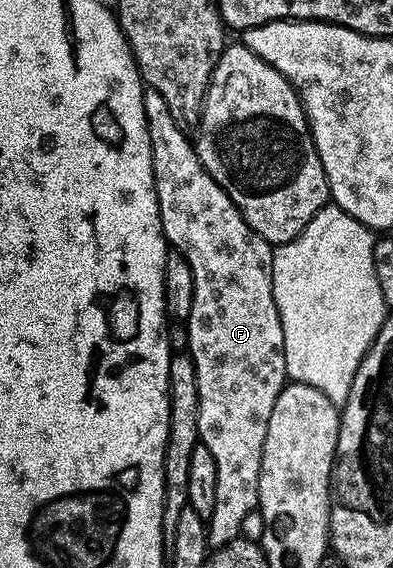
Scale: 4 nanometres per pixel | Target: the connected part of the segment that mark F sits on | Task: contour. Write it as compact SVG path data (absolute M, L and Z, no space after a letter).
M146 89L143 112L151 136L151 164L165 240L172 249L180 250L187 264L191 264L195 280L193 307L187 319L187 352L193 358L195 378L199 380L197 436L215 460L215 510L207 521L207 529L209 545L216 548L226 546L231 539L238 537L242 533L241 525L248 520L249 513L258 509L267 424L279 392L287 385L283 324L273 295L274 247L264 242L249 227L225 189L205 171L194 143L192 146L185 135L188 133L182 126L175 124L175 120L171 120L171 112L167 112L167 102L159 92Z

